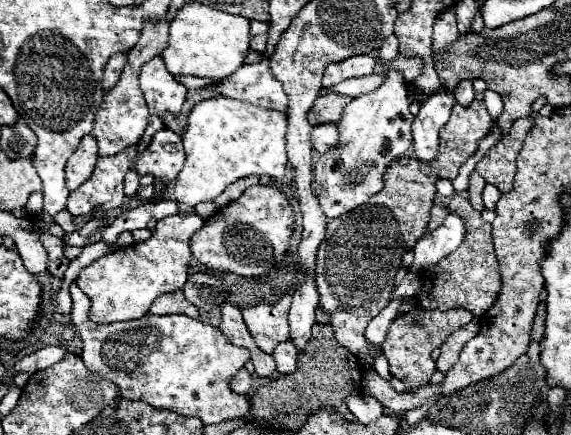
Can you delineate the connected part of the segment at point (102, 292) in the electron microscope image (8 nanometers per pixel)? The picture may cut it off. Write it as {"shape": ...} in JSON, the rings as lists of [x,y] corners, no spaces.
{"shape":[[[195,212],[175,214],[171,218],[159,220],[149,240],[105,254],[87,268],[83,268],[77,276],[77,286],[91,298],[91,320],[95,324],[139,320],[149,312],[151,302],[159,294],[183,288],[191,260],[189,238],[203,224],[205,220]]]}

